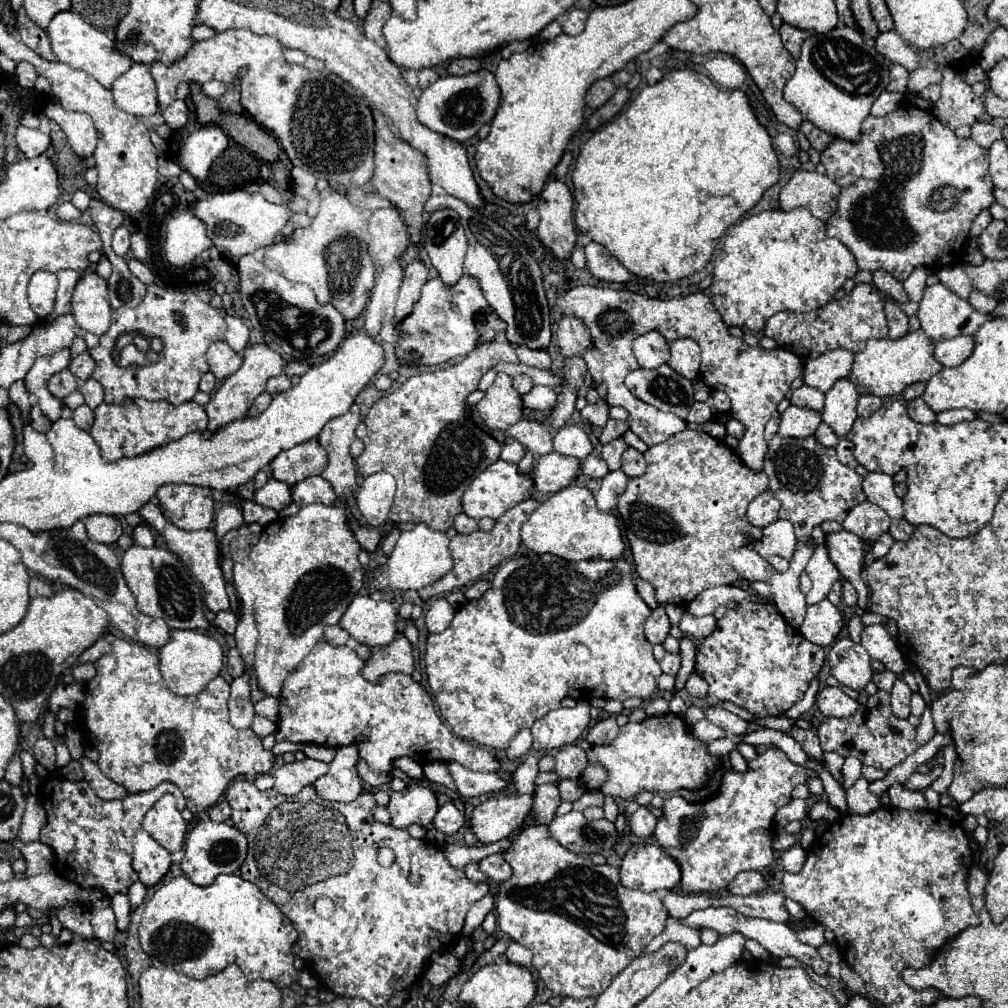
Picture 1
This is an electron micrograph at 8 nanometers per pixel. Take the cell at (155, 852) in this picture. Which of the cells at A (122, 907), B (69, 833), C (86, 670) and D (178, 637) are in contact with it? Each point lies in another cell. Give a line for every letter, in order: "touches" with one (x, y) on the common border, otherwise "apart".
A: apart
B: touches (131, 855)
C: apart
D: apart

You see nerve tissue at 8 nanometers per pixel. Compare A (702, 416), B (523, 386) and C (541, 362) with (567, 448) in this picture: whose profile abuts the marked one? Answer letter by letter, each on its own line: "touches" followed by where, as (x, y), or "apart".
A: apart
B: apart
C: apart

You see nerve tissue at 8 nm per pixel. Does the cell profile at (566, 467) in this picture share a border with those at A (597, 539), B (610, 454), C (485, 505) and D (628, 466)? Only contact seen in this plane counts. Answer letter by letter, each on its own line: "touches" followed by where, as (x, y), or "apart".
A: touches (561, 489)
B: apart
C: touches (532, 482)
D: apart

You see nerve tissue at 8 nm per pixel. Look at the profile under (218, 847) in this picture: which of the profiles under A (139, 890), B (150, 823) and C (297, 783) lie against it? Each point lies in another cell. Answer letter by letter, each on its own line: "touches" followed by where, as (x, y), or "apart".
A: apart
B: touches (185, 837)
C: apart

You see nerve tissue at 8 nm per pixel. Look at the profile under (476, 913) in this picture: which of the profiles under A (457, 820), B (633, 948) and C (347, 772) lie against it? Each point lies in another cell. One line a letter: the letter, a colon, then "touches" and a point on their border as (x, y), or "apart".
A: apart
B: touches (495, 900)
C: apart

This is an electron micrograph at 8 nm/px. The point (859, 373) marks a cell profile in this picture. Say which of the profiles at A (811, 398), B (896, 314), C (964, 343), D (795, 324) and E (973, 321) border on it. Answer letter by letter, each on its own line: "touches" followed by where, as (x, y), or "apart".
A: apart
B: touches (898, 337)
C: touches (935, 357)
D: touches (868, 340)
E: touches (928, 336)

